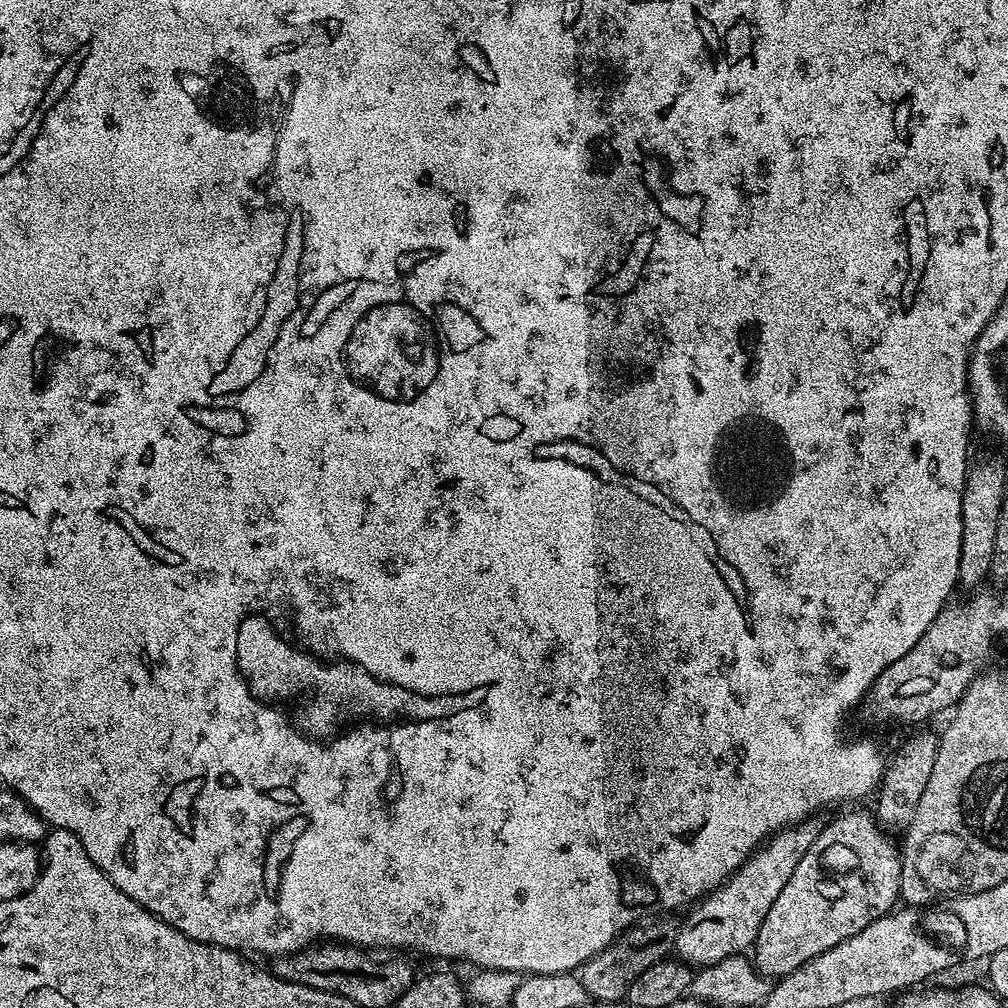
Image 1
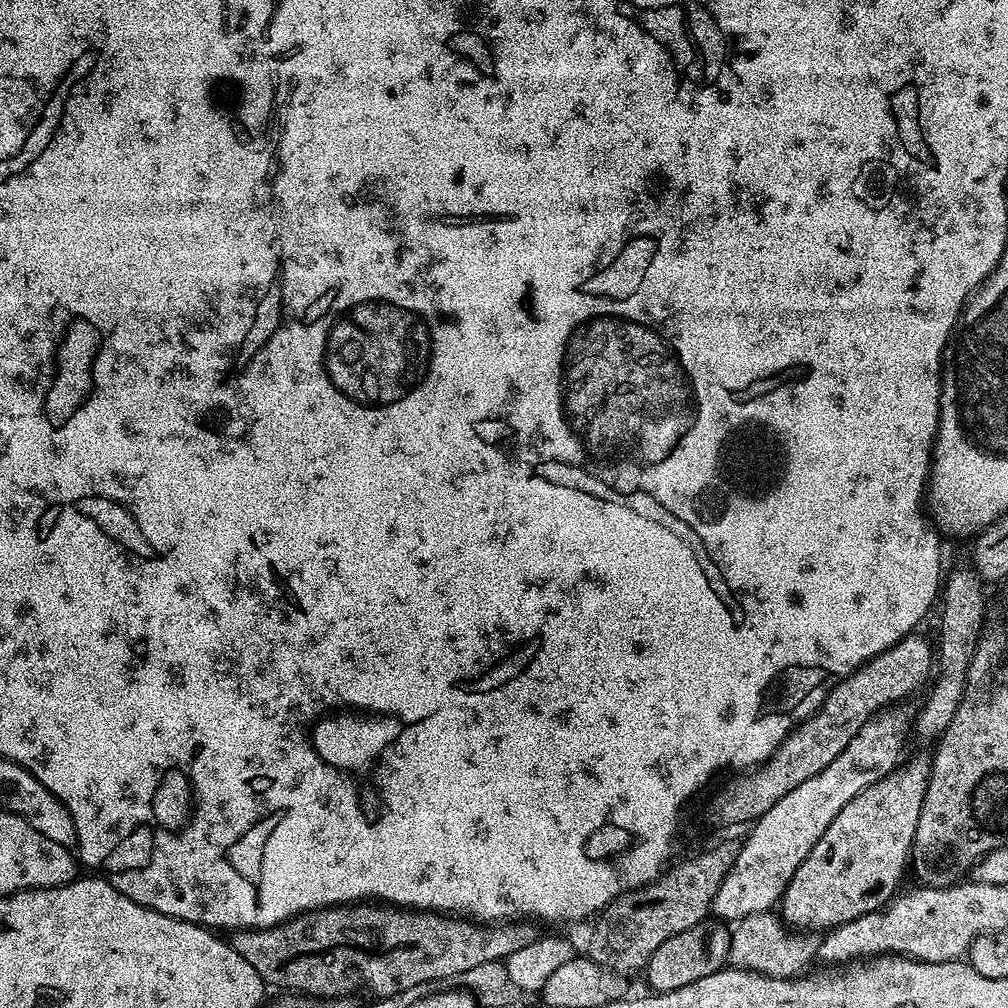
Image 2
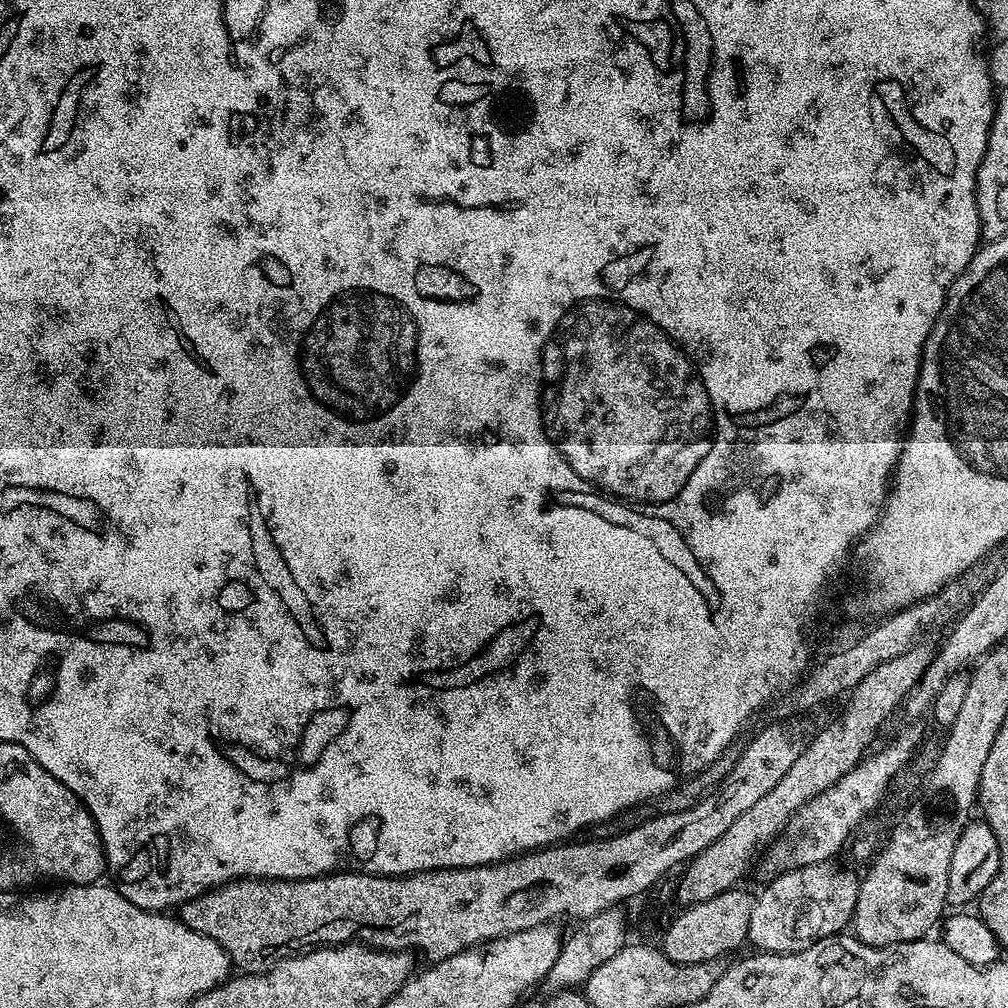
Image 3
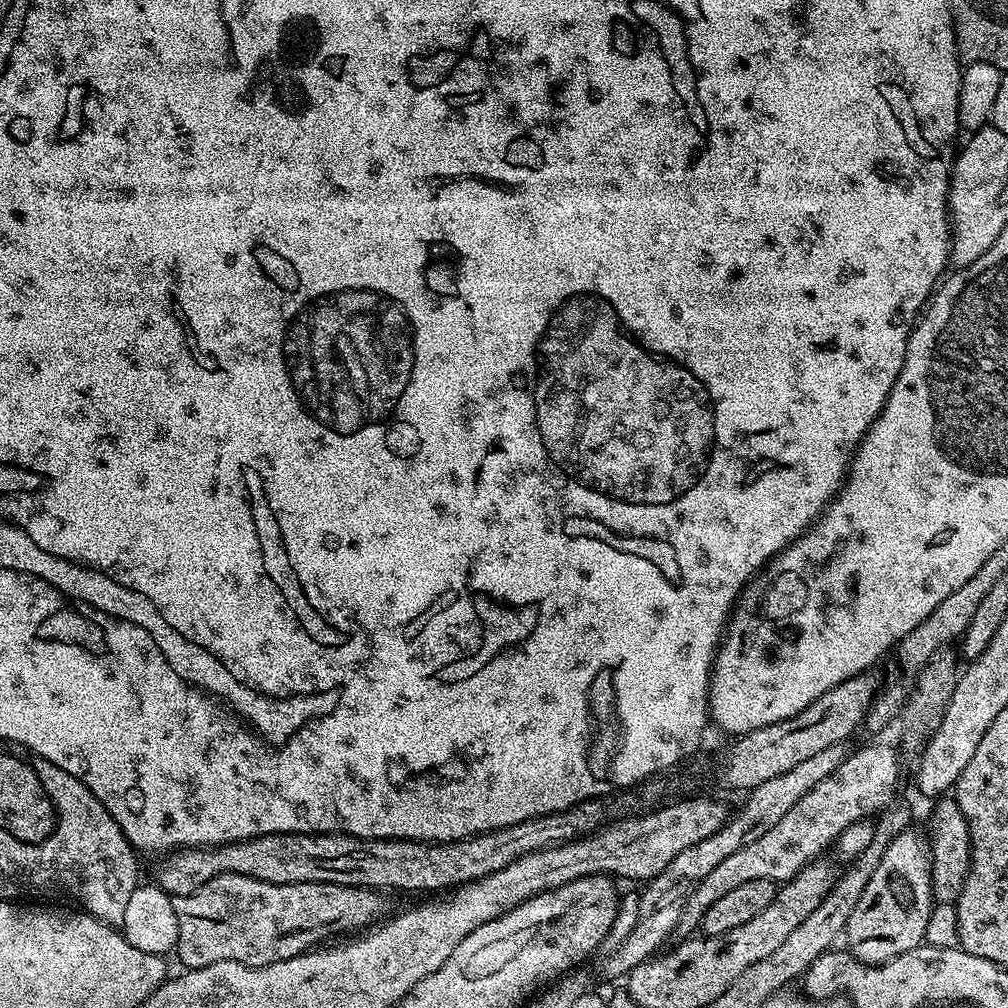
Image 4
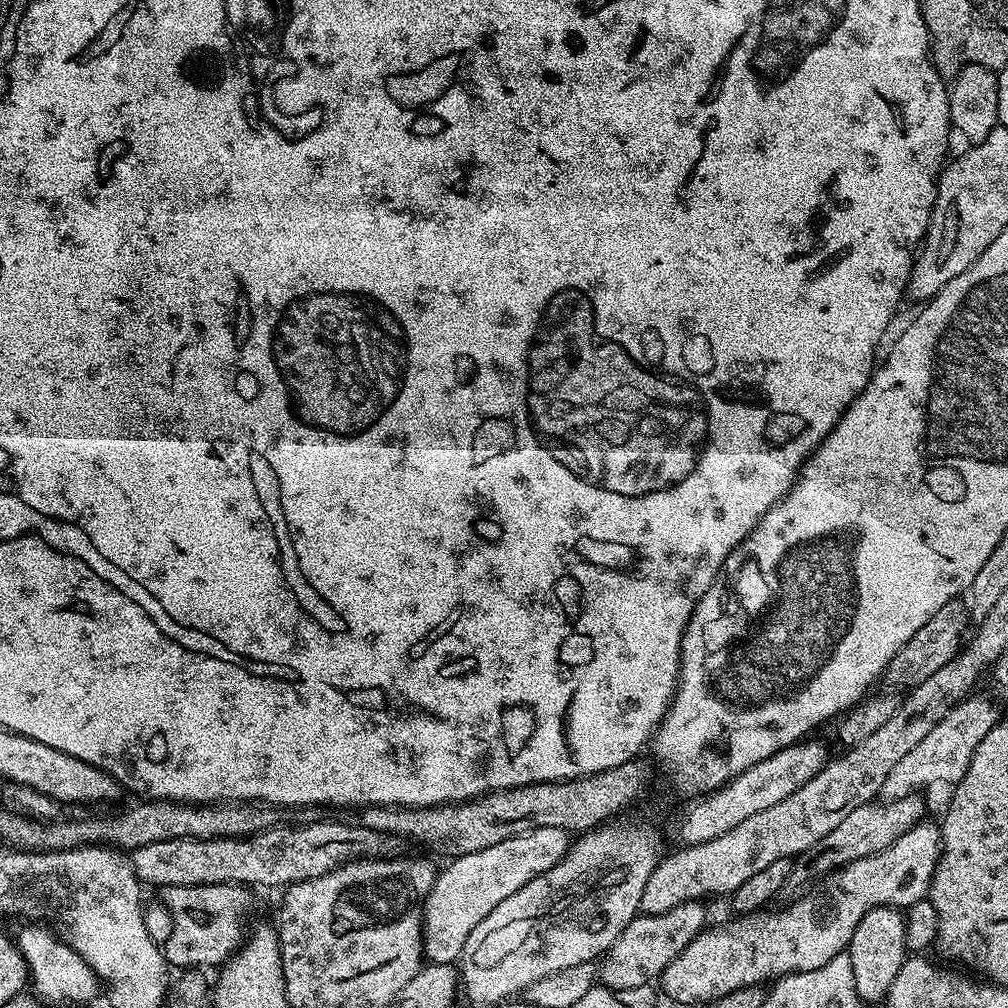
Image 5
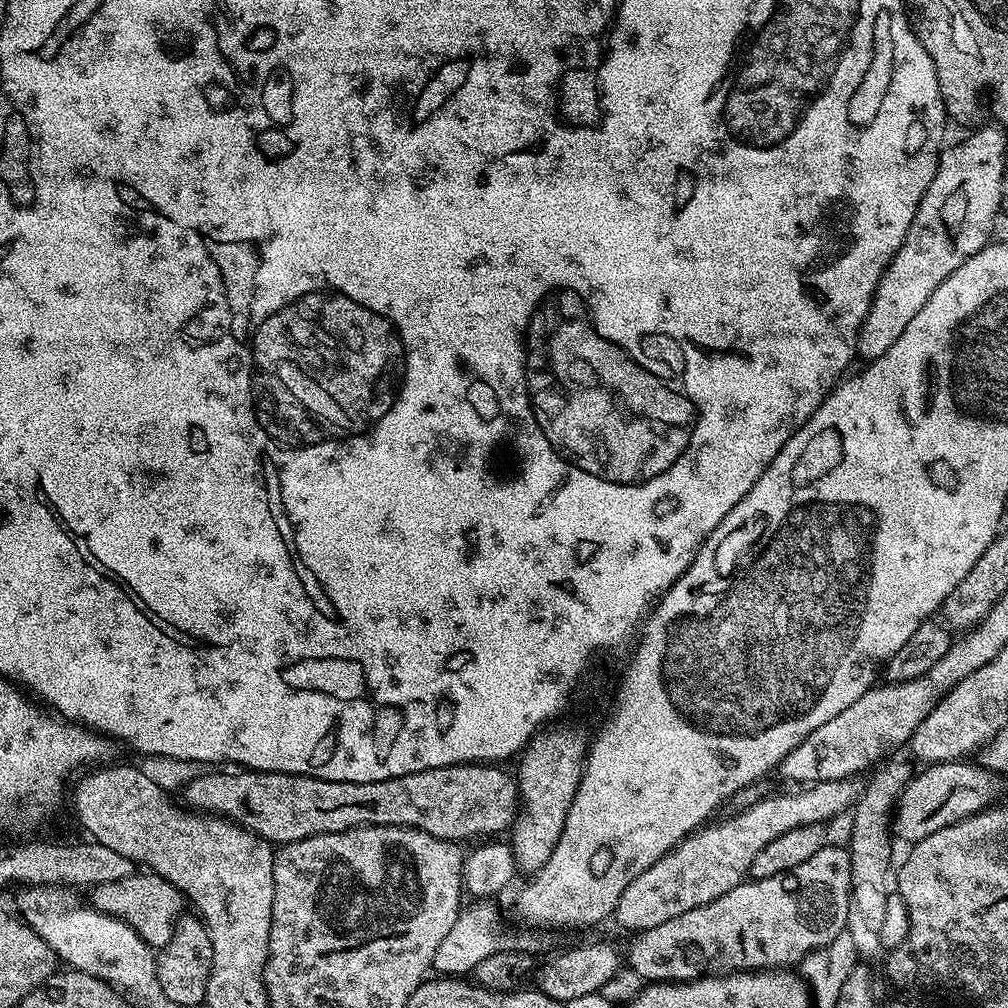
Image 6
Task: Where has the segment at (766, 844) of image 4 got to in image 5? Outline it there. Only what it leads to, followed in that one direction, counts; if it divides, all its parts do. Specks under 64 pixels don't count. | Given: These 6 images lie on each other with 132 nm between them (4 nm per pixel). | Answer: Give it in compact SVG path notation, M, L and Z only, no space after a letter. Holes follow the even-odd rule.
M691 900L682 902L682 906L674 906L674 910L666 910L666 914L653 916L637 914L599 961L599 983L605 988L611 988L615 993L653 983L666 965L692 941L697 933L704 930L706 926L704 919L708 916L704 906L701 901Z

